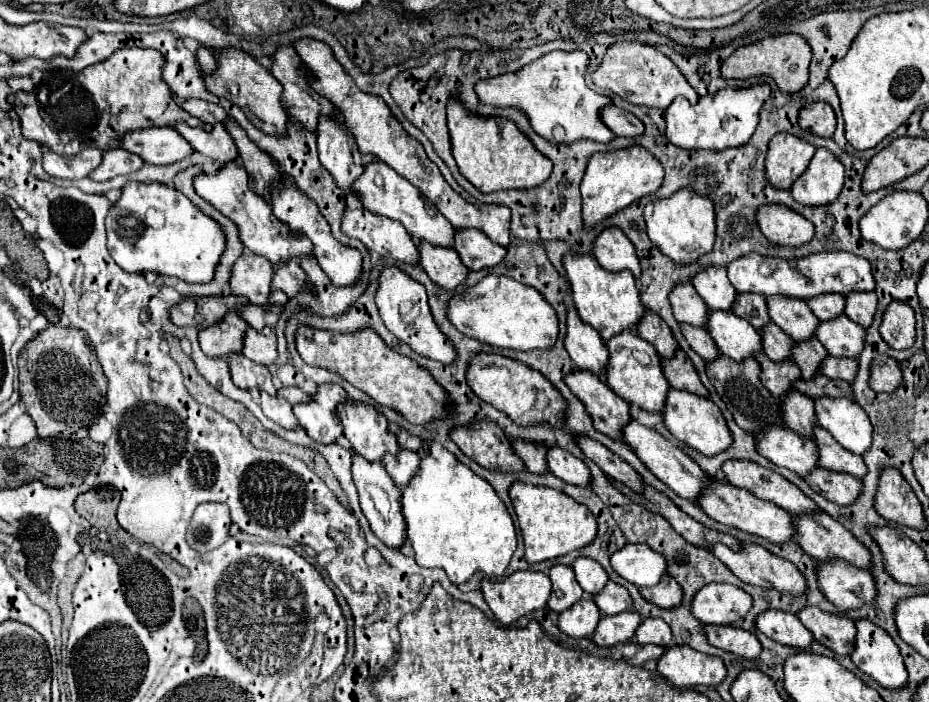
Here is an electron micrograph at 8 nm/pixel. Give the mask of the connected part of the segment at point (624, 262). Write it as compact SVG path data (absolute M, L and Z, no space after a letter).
M614 226L604 230L596 238L594 258L608 272L630 270L634 274L634 278L640 278L640 260L636 256L636 250L634 250L632 242Z

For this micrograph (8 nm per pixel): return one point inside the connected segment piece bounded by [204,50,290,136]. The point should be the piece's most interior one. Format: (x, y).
(239, 78)

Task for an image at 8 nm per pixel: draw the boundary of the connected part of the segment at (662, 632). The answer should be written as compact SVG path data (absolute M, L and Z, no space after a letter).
M646 618L638 630L636 630L636 642L638 644L656 644L656 646L668 646L672 640L670 626L660 618Z

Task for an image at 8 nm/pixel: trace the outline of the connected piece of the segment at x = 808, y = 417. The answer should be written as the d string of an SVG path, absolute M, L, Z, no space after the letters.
M792 390L784 400L784 422L788 428L792 428L796 434L802 434L806 438L814 438L814 426L816 426L816 410L814 400Z

